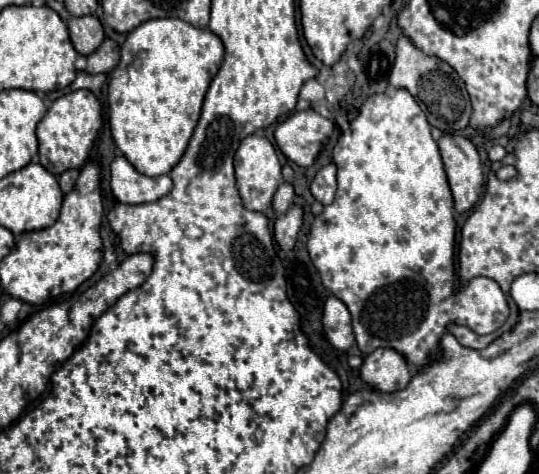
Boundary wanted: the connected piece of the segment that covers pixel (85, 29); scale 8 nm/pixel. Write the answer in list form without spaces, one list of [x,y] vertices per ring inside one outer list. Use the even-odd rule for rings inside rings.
[[[96,16],[70,18],[68,32],[70,32],[70,40],[72,40],[76,52],[82,56],[92,54],[104,40],[104,30]]]

